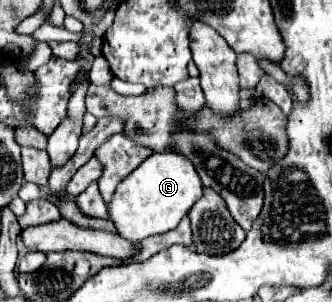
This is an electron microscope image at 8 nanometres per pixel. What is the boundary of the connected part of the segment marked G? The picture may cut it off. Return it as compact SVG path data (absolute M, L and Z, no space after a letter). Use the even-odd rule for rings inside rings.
M176 152L152 154L126 180L122 180L108 204L108 218L126 240L142 240L178 226L192 204L202 196L200 178L190 160Z

